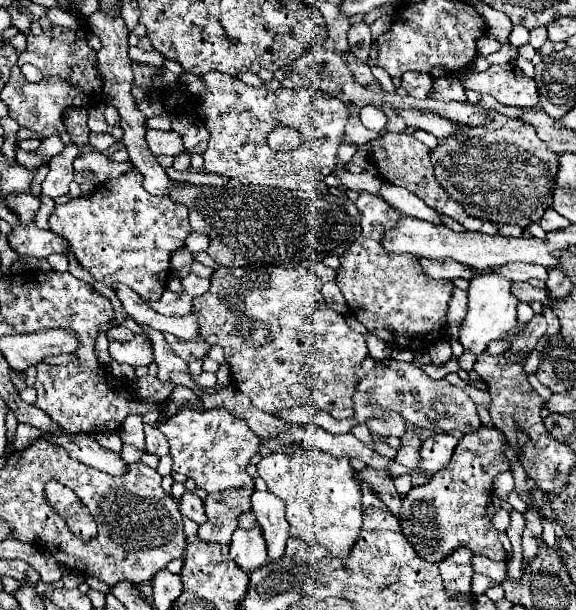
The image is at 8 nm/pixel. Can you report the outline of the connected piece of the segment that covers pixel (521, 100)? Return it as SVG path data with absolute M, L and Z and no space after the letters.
M489 65L483 73L467 73L463 81L465 89L493 95L503 105L513 107L535 107L537 87L531 77L527 77L517 65Z

